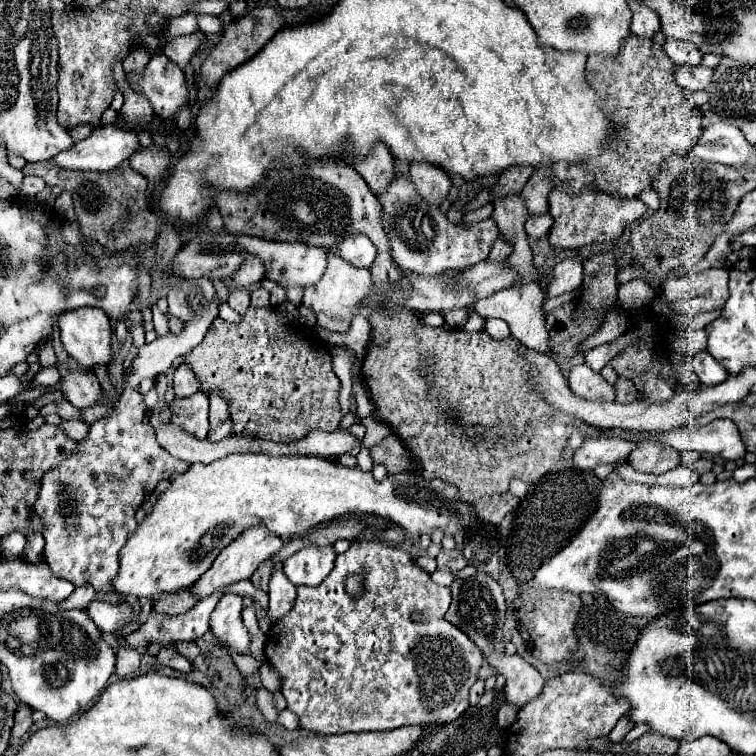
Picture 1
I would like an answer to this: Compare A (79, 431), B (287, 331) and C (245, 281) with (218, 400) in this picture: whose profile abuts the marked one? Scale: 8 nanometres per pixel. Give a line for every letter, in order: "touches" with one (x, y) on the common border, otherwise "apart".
A: apart
B: touches (228, 406)
C: apart

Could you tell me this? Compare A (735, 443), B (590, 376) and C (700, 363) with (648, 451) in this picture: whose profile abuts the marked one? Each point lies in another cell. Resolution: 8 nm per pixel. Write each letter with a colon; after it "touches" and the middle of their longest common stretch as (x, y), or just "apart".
A: touches (672, 447)
B: apart
C: apart

